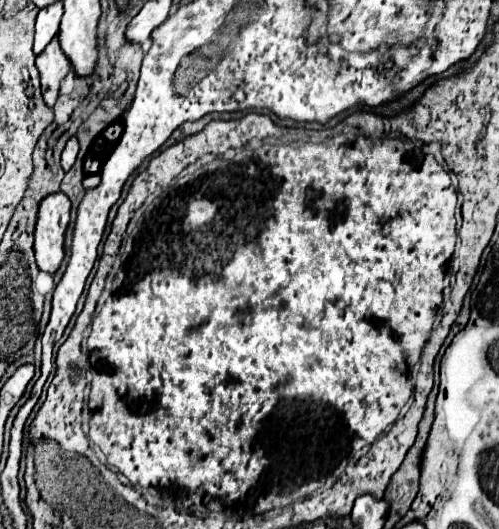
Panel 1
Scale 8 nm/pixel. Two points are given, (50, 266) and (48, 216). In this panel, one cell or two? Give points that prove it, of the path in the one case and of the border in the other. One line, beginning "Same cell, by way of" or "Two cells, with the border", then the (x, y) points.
Same cell, by way of (48, 265)

